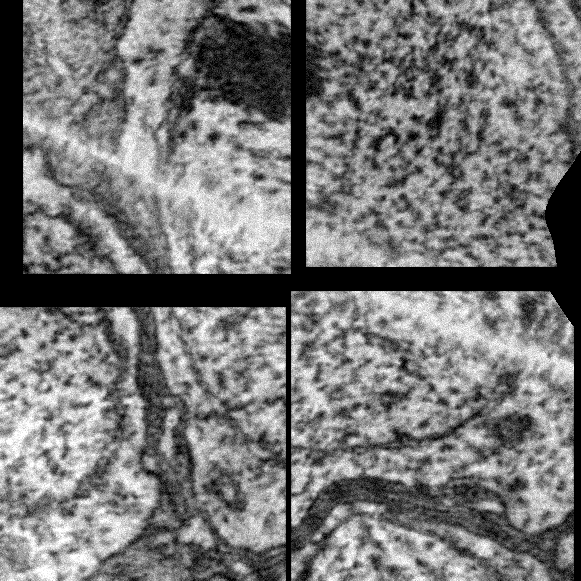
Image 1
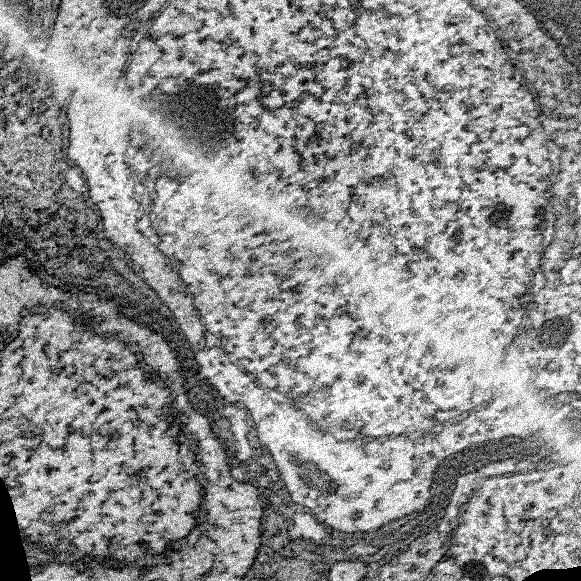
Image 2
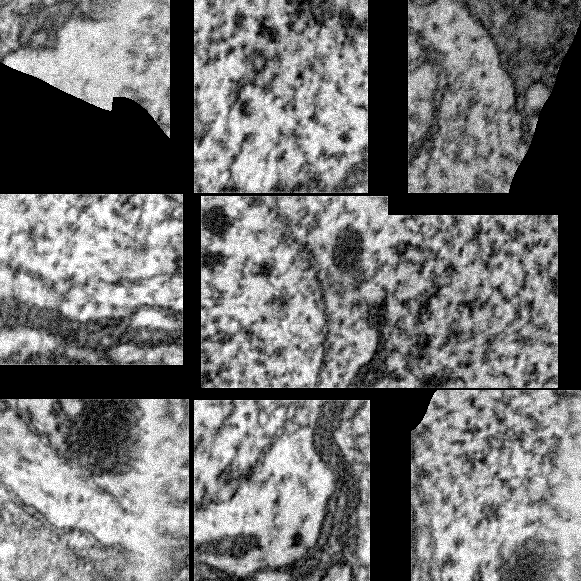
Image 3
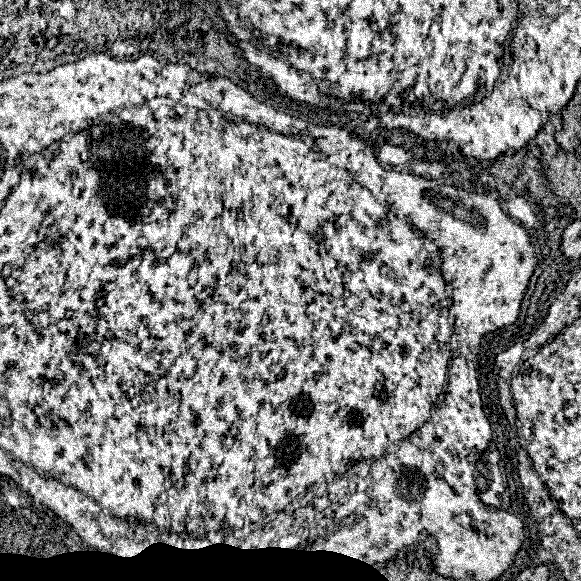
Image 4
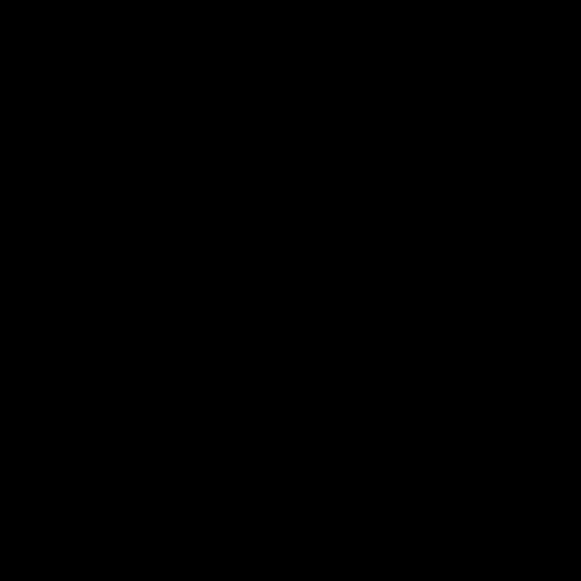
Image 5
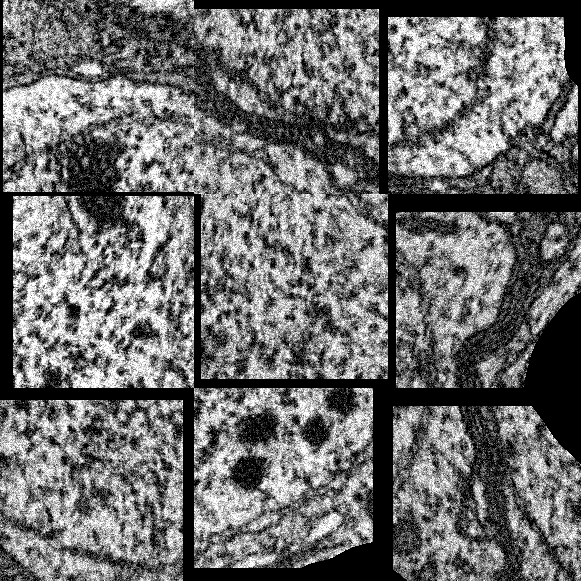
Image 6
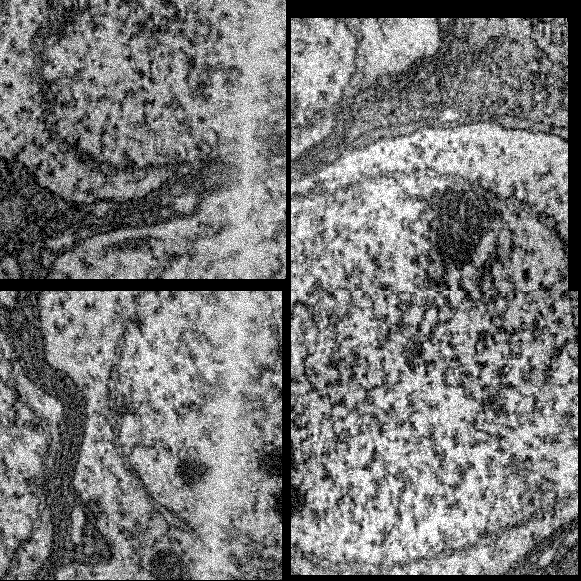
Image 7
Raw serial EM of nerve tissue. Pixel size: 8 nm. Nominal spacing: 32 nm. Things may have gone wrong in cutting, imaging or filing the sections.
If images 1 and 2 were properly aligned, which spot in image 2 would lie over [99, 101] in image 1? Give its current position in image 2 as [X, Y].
[71, 206]

